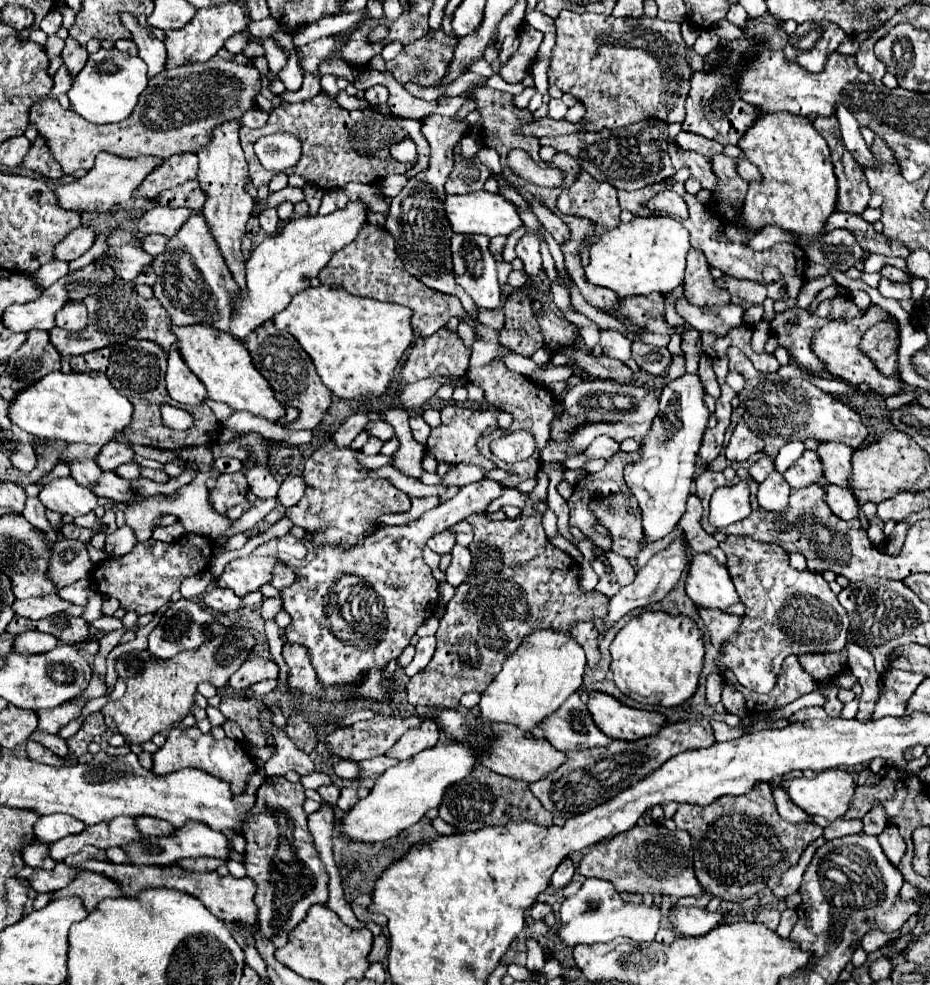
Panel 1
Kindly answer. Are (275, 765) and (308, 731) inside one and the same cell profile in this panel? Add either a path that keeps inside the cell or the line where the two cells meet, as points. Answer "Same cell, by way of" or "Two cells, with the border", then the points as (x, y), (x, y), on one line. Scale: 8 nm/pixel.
Two cells, with the border (282, 729), (283, 733), (292, 739), (298, 750), (310, 755)

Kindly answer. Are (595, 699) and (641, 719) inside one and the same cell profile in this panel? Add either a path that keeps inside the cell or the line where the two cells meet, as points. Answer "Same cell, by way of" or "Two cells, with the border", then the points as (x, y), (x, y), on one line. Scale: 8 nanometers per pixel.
Same cell, by way of (618, 713)

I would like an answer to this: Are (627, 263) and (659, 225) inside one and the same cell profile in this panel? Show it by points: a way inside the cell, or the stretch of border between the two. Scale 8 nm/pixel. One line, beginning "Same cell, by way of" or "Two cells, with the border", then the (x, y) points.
Same cell, by way of (631, 261)

